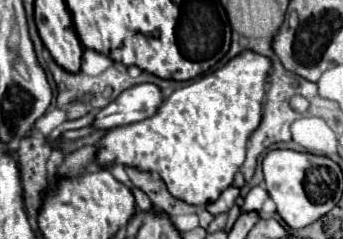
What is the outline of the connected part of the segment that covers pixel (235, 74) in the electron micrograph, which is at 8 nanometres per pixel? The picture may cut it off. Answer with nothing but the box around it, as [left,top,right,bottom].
[95,50,271,206]

